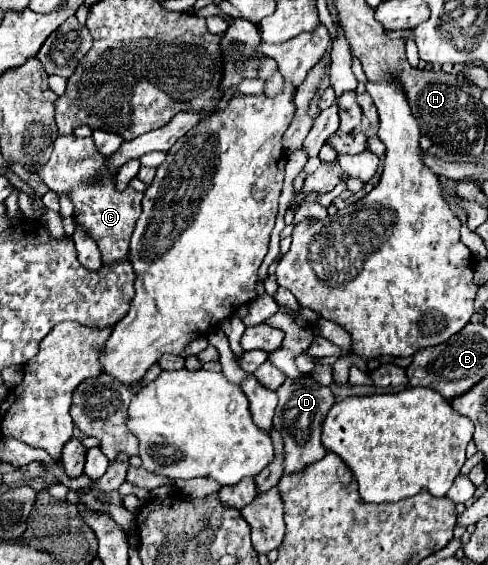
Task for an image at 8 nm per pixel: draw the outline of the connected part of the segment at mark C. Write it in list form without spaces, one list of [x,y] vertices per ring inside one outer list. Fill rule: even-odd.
[[[67,135],[55,141],[55,149],[45,165],[31,167],[29,171],[39,173],[39,177],[51,191],[71,195],[71,201],[75,205],[75,213],[73,213],[75,221],[83,225],[89,231],[89,235],[97,241],[103,263],[111,265],[129,255],[129,239],[141,215],[143,193],[137,193],[133,187],[127,187],[125,191],[117,191],[115,177],[107,171],[105,161],[107,159],[95,149],[91,137],[79,139],[75,135]],[[95,173],[103,173],[103,177],[99,181],[93,181]]]

